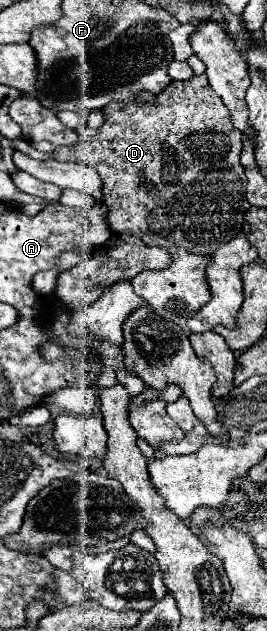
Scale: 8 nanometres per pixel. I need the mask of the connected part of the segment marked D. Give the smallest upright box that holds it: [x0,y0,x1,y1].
[54,74,250,256]

